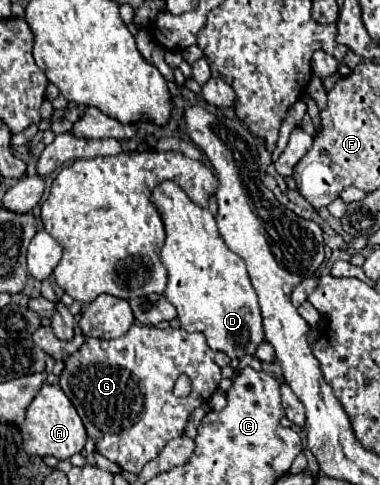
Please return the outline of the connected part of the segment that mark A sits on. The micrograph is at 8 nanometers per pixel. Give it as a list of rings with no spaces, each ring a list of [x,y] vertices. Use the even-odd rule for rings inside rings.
[[[44,384],[42,390],[36,394],[32,400],[26,420],[20,426],[22,440],[24,440],[24,450],[30,456],[54,456],[58,460],[70,460],[70,456],[82,452],[84,442],[86,442],[86,428],[74,408],[74,404],[68,400],[68,396],[50,384]]]

